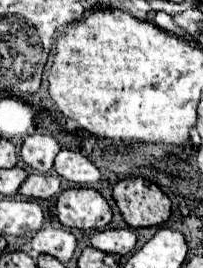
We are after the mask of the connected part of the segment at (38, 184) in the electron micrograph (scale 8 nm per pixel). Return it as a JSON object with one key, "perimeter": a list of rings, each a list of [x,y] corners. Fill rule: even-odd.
{"perimeter":[[[32,173],[26,177],[26,181],[20,185],[18,193],[26,199],[50,199],[52,195],[60,193],[60,177],[58,175],[42,175]]]}

